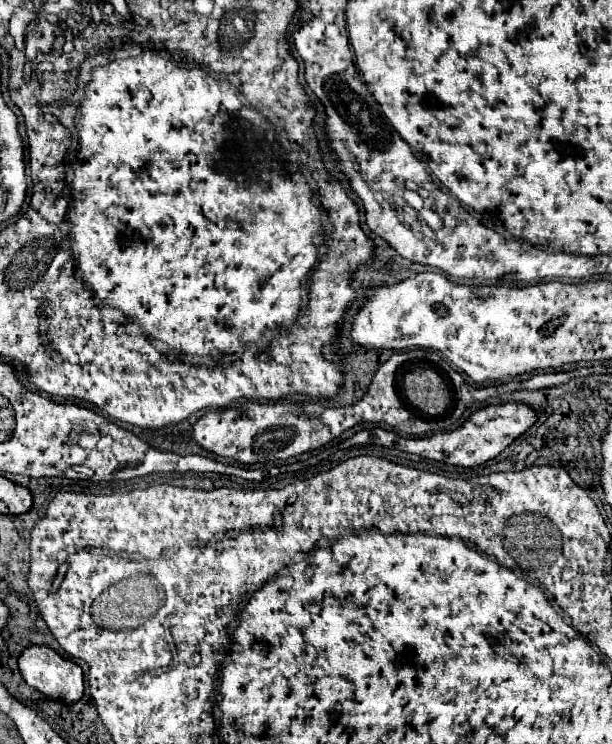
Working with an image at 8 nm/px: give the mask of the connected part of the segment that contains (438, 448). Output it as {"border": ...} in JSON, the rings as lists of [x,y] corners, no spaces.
{"border":[[[500,403],[500,405],[488,405],[482,407],[478,411],[474,411],[462,427],[448,431],[448,433],[436,433],[432,437],[400,437],[392,431],[384,431],[384,429],[376,429],[376,437],[378,437],[378,445],[382,447],[394,447],[406,453],[414,453],[414,455],[422,455],[426,459],[432,461],[442,461],[448,465],[460,465],[460,467],[476,467],[486,463],[488,459],[494,459],[496,455],[500,455],[514,439],[518,439],[520,435],[524,435],[528,431],[528,427],[532,427],[538,419],[538,413],[526,405],[526,403]]]}

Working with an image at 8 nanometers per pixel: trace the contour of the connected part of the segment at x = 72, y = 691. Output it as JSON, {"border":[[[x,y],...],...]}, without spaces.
{"border":[[[30,645],[28,649],[22,651],[22,655],[18,659],[18,665],[20,665],[20,673],[22,673],[24,681],[30,687],[38,689],[40,693],[48,695],[50,699],[56,699],[56,701],[62,701],[62,703],[76,703],[76,701],[80,701],[80,697],[84,693],[82,667],[76,665],[74,661],[70,661],[70,659],[64,659],[54,649],[50,649],[46,645]]]}

